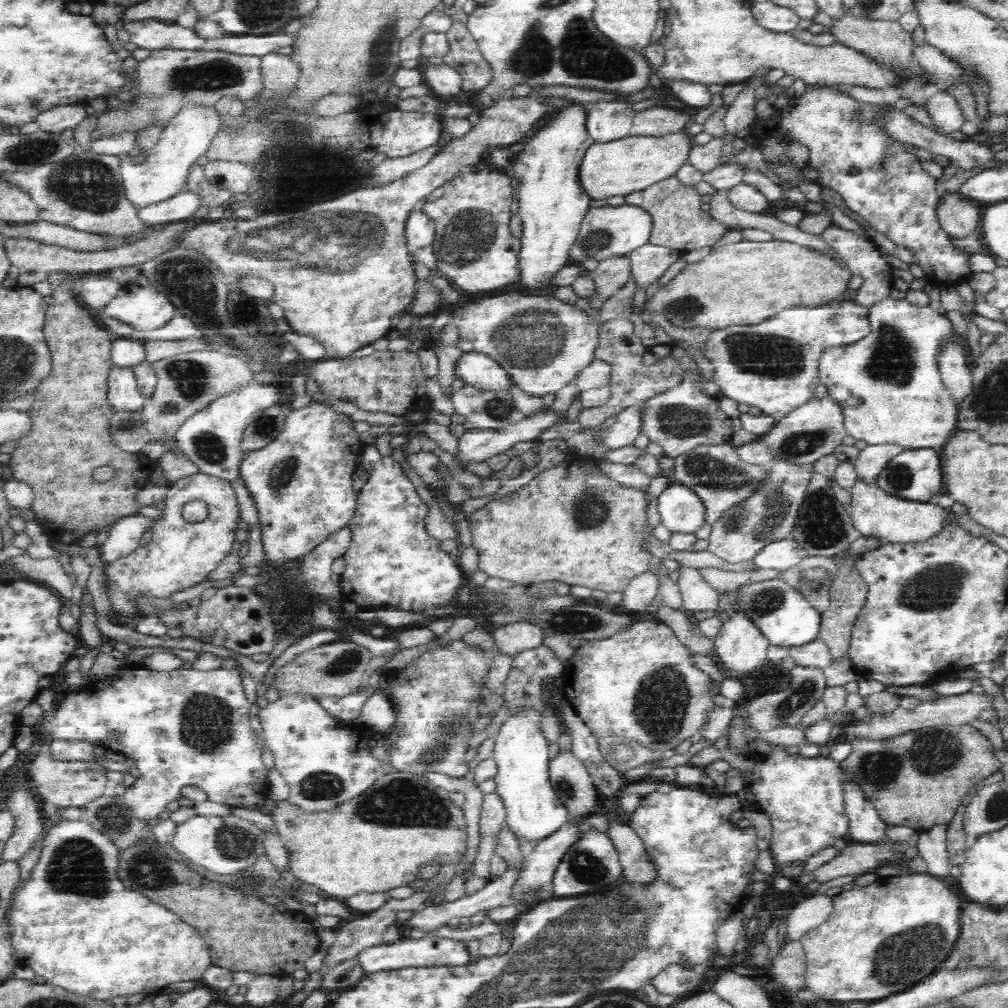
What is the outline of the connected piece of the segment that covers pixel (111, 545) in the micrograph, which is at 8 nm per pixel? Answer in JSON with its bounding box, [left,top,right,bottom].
[98,515,155,565]

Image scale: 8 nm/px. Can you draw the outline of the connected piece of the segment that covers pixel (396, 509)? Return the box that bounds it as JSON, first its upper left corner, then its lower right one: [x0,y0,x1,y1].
[339,444,462,613]

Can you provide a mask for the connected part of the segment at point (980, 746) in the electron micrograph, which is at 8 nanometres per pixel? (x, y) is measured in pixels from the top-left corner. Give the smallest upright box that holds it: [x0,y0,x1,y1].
[839,724,1000,831]

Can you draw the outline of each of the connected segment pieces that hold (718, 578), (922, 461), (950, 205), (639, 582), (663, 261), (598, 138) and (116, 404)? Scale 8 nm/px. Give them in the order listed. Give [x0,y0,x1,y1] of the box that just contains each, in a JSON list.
[[699,568,780,597],[877,449,945,503],[937,193,981,238],[620,571,658,613],[630,242,682,290],[587,101,636,143],[107,365,146,412]]

